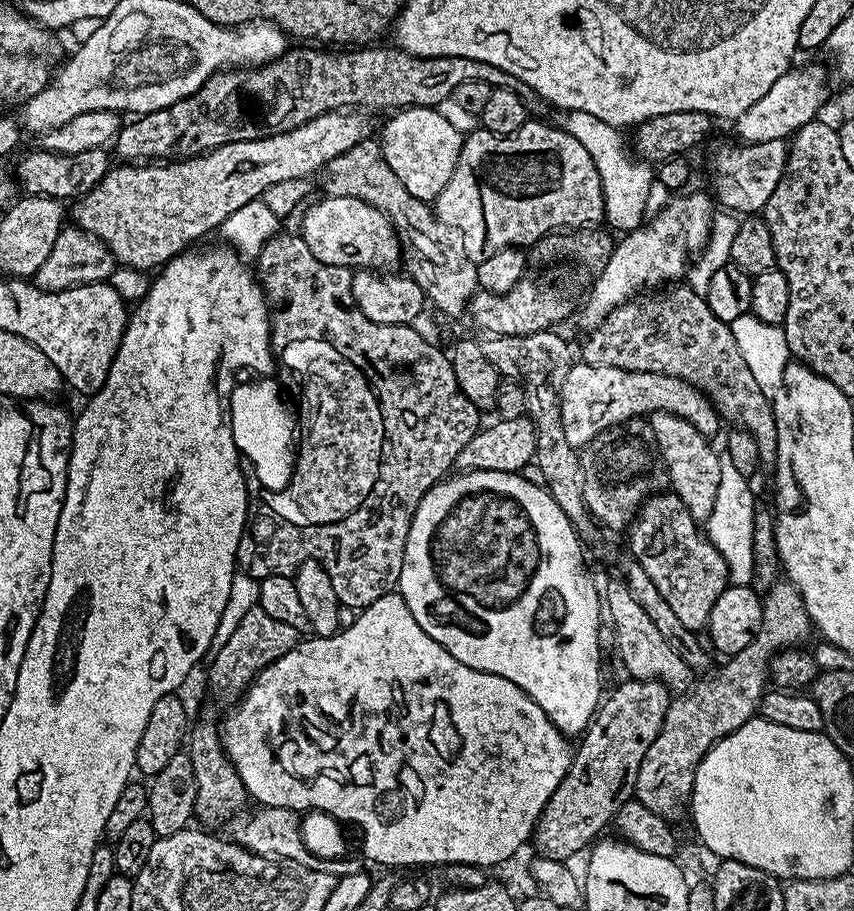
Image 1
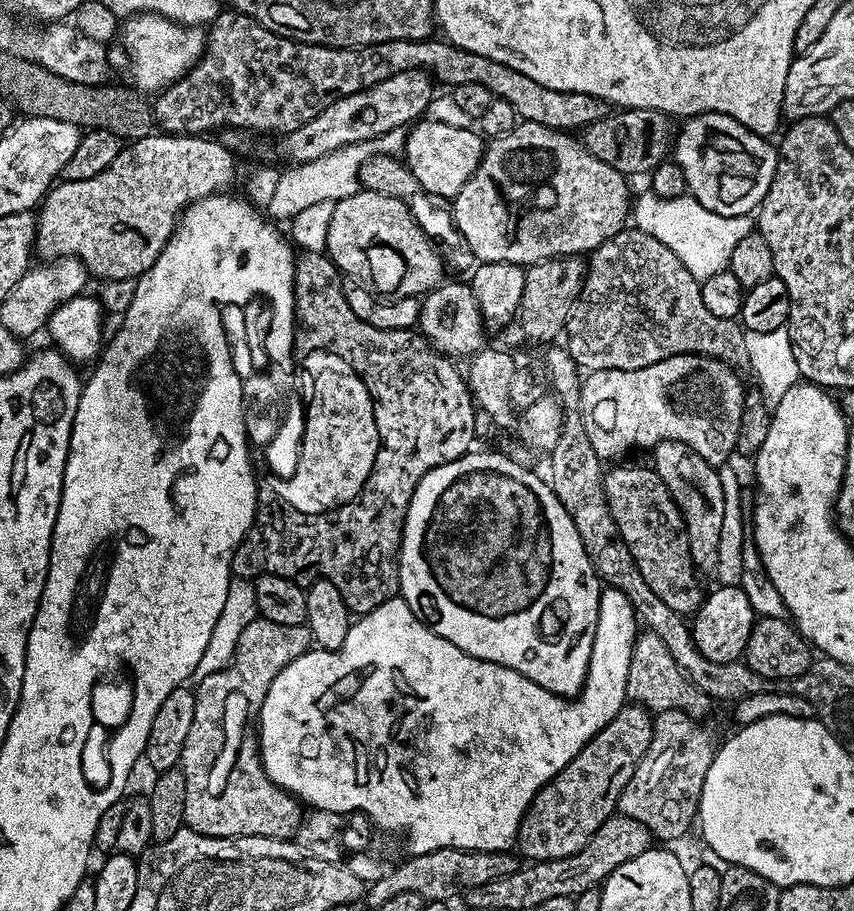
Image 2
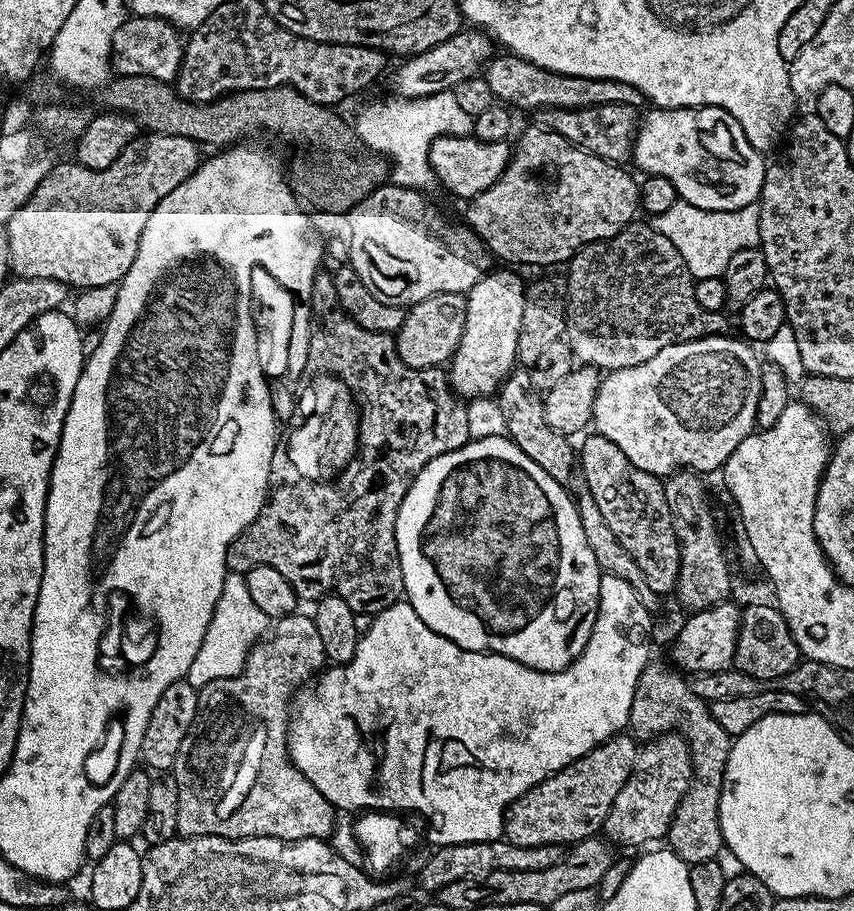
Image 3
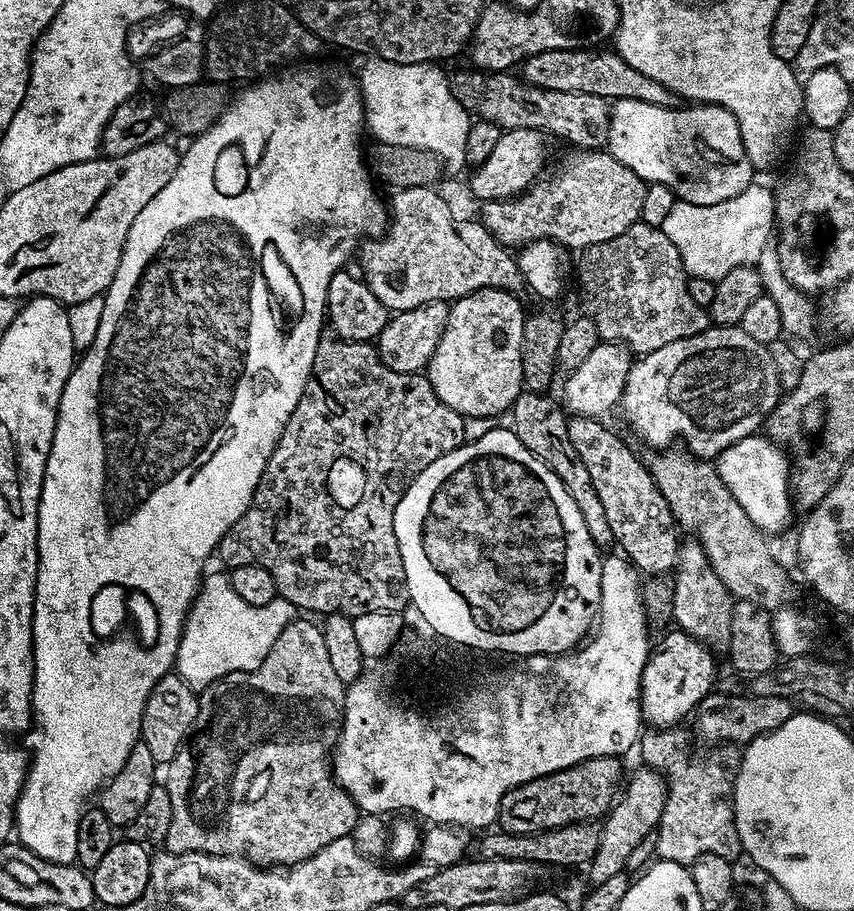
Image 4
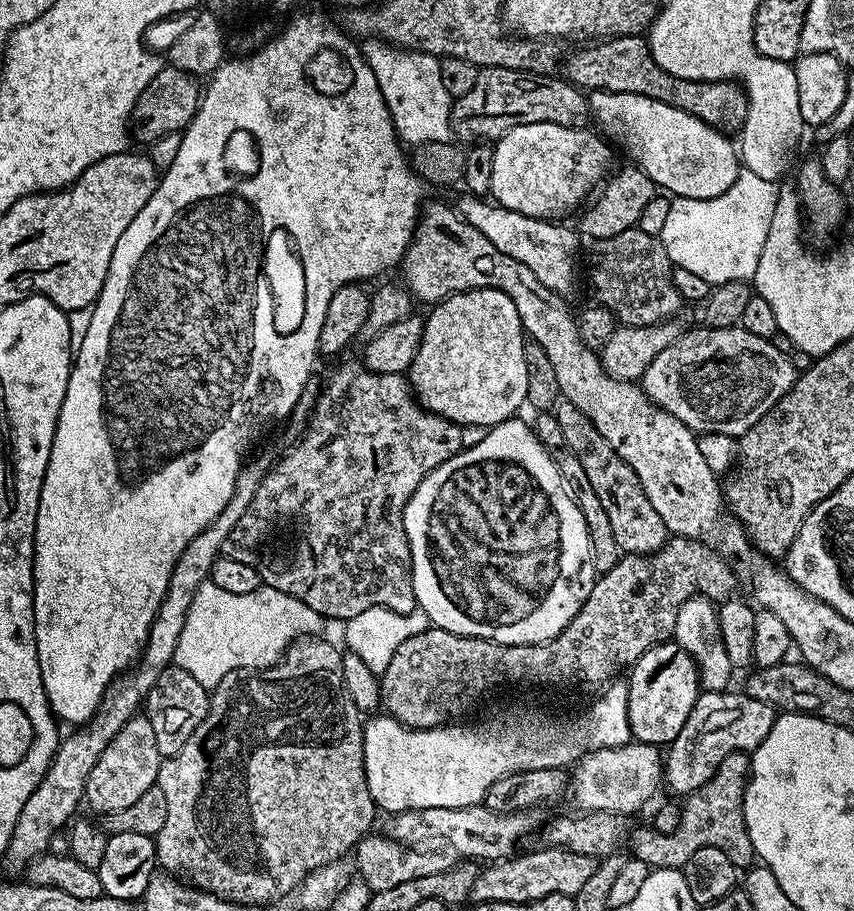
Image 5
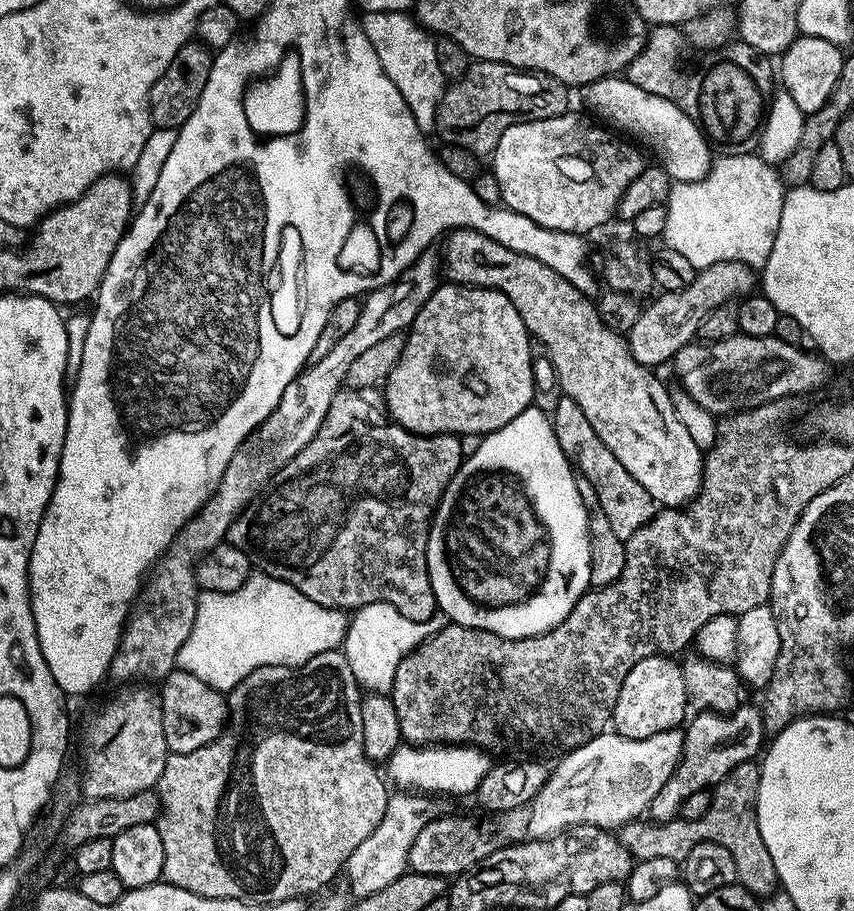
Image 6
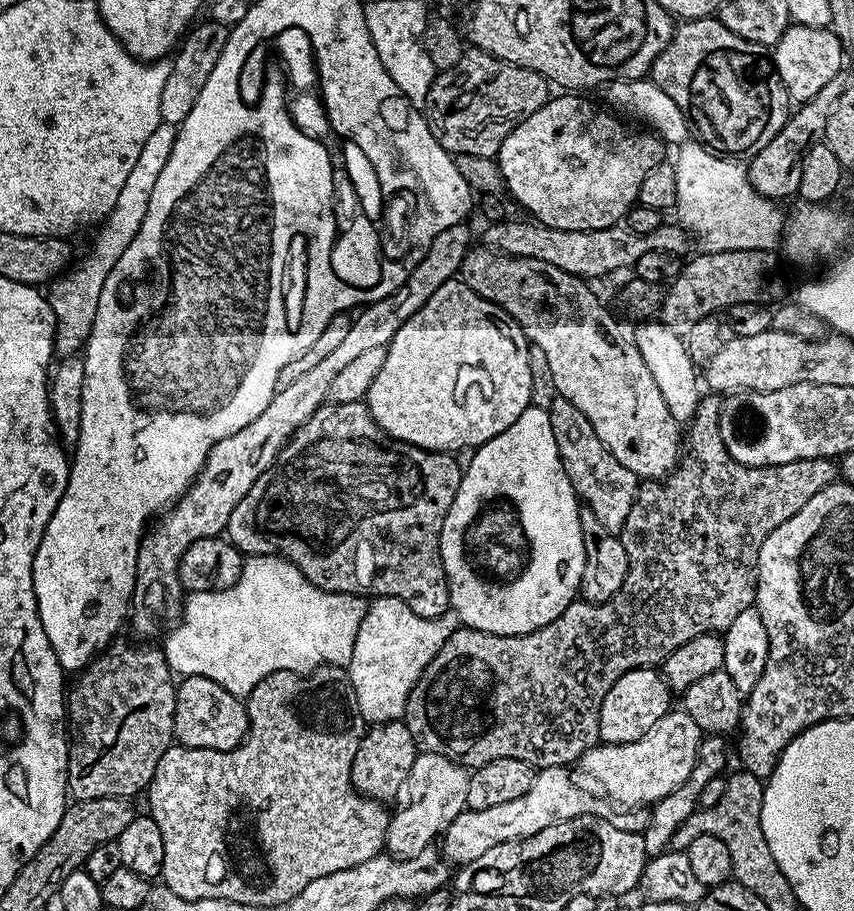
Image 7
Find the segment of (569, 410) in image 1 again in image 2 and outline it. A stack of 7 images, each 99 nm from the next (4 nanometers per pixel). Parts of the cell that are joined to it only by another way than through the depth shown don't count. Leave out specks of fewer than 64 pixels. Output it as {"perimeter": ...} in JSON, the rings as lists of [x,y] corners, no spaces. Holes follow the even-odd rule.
{"perimeter":[[[682,354],[681,356],[671,356],[662,362],[654,362],[654,366],[642,366],[638,370],[598,370],[589,372],[583,377],[580,386],[580,414],[584,418],[586,434],[590,438],[590,446],[600,456],[601,461],[612,462],[615,456],[624,456],[632,447],[655,449],[656,445],[661,444],[663,440],[673,440],[682,442],[694,450],[694,454],[702,454],[706,462],[717,466],[724,466],[731,456],[736,452],[736,443],[738,442],[738,426],[742,422],[742,410],[744,409],[744,393],[746,384],[740,381],[740,376],[735,367],[731,364],[724,364],[721,360],[716,360],[712,356],[695,356],[694,354]]]}

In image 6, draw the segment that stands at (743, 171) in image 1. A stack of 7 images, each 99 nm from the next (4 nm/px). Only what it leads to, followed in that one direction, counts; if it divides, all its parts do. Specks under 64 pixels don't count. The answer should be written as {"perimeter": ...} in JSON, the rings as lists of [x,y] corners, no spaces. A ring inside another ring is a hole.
{"perimeter":[[[620,74],[603,76],[589,84],[581,84],[578,92],[581,102],[593,112],[591,115],[597,121],[619,130],[625,137],[639,142],[645,149],[652,148],[653,154],[660,159],[657,160],[659,167],[663,168],[664,173],[673,181],[700,180],[712,166],[713,149],[700,125],[674,101],[658,98],[658,94],[646,94],[646,90],[634,86]]]}

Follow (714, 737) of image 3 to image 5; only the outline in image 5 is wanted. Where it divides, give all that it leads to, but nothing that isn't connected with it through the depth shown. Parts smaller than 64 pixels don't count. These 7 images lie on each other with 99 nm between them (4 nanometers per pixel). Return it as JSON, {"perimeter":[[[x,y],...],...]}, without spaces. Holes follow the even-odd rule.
{"perimeter":[[[735,752],[730,758],[722,758],[722,766],[696,792],[687,793],[685,804],[680,808],[680,821],[670,834],[659,833],[651,826],[636,828],[628,840],[628,848],[635,859],[646,862],[649,869],[679,868],[694,854],[694,850],[704,846],[714,846],[730,858],[737,866],[751,865],[754,860],[752,844],[744,821],[744,789],[752,771],[749,753]]]}

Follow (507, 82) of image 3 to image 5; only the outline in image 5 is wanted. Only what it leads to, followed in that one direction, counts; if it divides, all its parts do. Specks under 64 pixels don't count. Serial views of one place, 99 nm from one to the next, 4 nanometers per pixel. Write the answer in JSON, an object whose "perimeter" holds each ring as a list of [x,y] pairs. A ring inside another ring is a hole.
{"perimeter":[[[643,35],[618,36],[596,42],[593,48],[580,48],[568,56],[563,75],[569,84],[594,92],[642,94],[666,102],[691,116],[697,116],[725,134],[739,133],[748,117],[748,96],[739,83],[731,80],[683,80],[674,78],[654,62],[652,51]]]}

